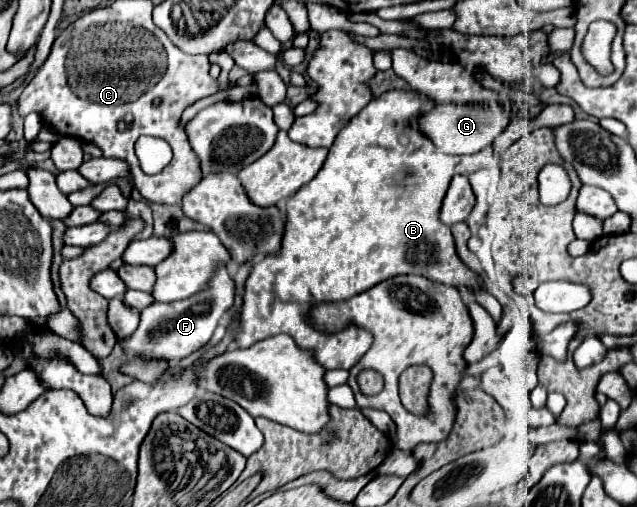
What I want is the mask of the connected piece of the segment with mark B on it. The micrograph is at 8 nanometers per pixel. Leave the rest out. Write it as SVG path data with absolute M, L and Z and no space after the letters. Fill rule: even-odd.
M387 91L373 99L337 135L317 177L287 199L283 247L279 253L259 261L247 279L239 317L241 331L235 339L237 347L245 349L255 341L287 333L301 349L313 349L321 365L329 369L351 369L371 349L373 333L357 325L347 325L337 333L315 329L309 321L309 311L315 303L347 301L397 275L421 275L429 281L451 285L455 289L485 289L479 273L471 271L459 259L451 229L439 219L439 211L451 177L493 165L493 151L487 147L477 155L441 155L441 151L425 135L409 125L409 121L423 111L423 101L425 99L413 91Z

